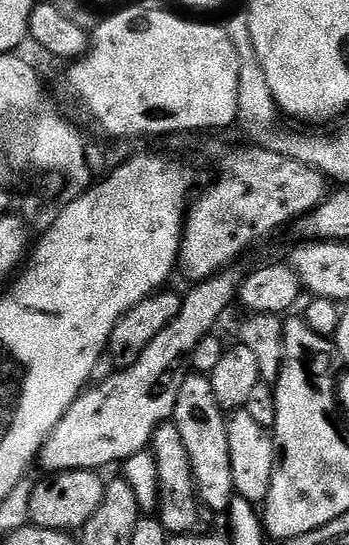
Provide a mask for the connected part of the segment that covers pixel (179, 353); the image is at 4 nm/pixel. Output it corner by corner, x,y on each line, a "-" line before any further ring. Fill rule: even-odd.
223,271
217,277
209,277
206,281
197,282
193,286
194,289
190,294
185,294
182,310
180,315
172,323
168,323
168,327
164,327
164,331
160,331
160,335
156,335
156,339
152,339
152,343
148,343
148,347
144,347
144,355
140,355
140,359
136,359
136,363
119,368
110,377
103,381
97,382
93,387
83,389
82,393
72,403
72,407
68,407
68,411
64,415
64,419
60,419
60,423
56,423
56,427
48,435
48,439
42,445
42,451
38,454
36,461
40,466
46,468
47,474
63,473
64,471
76,471
77,469
93,469
95,471
105,470
105,465
117,466
119,463
124,463
132,455
137,453
147,452
151,438
154,437
154,432
159,429
165,421
171,420
176,407
176,395
180,395
180,387
184,383
184,379
188,376
188,366
190,364
190,356
192,355
192,347
196,347
196,343
200,343
200,339
211,336
215,332
214,324
218,321
218,316
229,307
230,304
235,304
240,288
240,277
234,274
234,271

